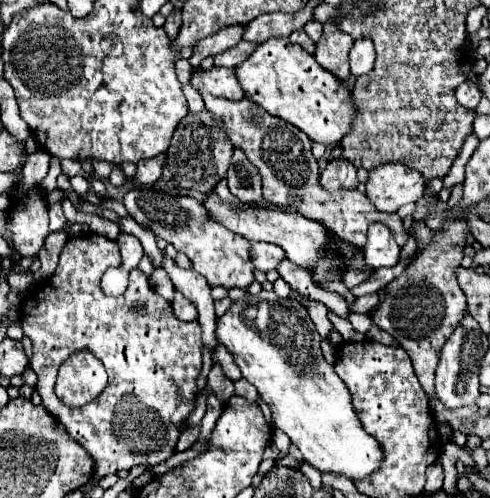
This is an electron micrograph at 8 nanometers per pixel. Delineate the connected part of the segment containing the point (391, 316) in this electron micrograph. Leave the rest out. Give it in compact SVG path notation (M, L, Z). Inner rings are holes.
M465 218L457 222L447 222L445 232L435 234L433 242L403 270L399 278L395 278L387 286L387 296L373 314L373 322L381 330L389 332L401 344L401 348L407 350L413 360L413 370L429 396L435 394L433 376L441 348L449 340L451 332L461 324L467 312L465 294L459 288L455 276L455 270L459 268L463 258L467 232L469 226Z

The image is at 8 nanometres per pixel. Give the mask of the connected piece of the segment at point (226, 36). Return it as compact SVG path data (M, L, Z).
M225 26L223 30L217 30L215 34L209 34L207 38L201 38L195 46L193 46L193 54L189 58L189 64L193 68L199 68L201 60L207 56L215 56L231 46L235 46L235 42L241 40L243 34L243 26Z

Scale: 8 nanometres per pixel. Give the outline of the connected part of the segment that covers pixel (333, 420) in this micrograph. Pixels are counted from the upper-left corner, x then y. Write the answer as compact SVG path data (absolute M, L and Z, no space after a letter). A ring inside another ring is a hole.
M261 290L261 294L257 296L247 296L239 302L233 302L231 310L225 316L217 318L215 334L219 342L225 344L227 350L231 350L231 354L235 356L243 378L247 378L257 388L261 398L269 404L275 426L291 438L291 442L299 448L303 458L313 468L323 474L345 476L351 482L359 482L381 468L385 460L383 448L363 428L359 416L355 414L351 392L345 382L335 374L335 366L323 358L321 336L303 304L289 298L281 300L275 292ZM261 302L269 304L269 312L257 312L257 306Z

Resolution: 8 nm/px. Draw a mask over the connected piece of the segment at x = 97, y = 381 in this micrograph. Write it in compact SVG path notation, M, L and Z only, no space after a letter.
M77 350L61 364L55 392L69 407L85 405L99 397L107 383L103 362L89 350Z

